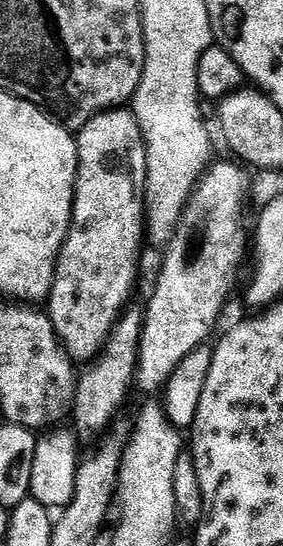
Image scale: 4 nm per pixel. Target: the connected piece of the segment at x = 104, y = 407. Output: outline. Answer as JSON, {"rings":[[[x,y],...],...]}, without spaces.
{"rings":[[[133,308],[126,309],[116,328],[111,332],[105,349],[97,355],[95,361],[88,367],[86,374],[82,373],[77,380],[77,395],[73,401],[71,422],[77,425],[75,434],[82,443],[92,438],[100,439],[114,425],[117,409],[129,398],[137,376],[137,362],[141,358],[141,327],[143,318],[136,314]]]}

